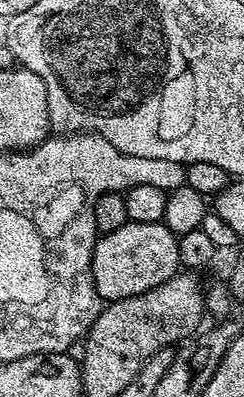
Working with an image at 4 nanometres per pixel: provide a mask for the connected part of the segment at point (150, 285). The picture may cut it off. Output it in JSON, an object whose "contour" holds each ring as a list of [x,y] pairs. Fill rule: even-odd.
{"contour":[[[126,222],[120,229],[106,234],[99,234],[92,253],[92,277],[100,297],[104,301],[136,297],[140,293],[148,293],[148,289],[156,289],[173,275],[179,274],[178,236],[167,229],[165,223],[132,223]]]}

